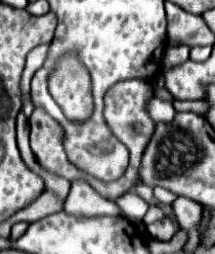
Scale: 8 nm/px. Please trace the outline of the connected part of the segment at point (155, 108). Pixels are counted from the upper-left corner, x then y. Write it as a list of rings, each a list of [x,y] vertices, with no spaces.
[[[153,96],[149,102],[149,115],[151,115],[151,119],[153,119],[155,123],[159,123],[159,121],[169,123],[169,121],[173,121],[173,119],[175,119],[177,111],[173,109],[172,103]]]

